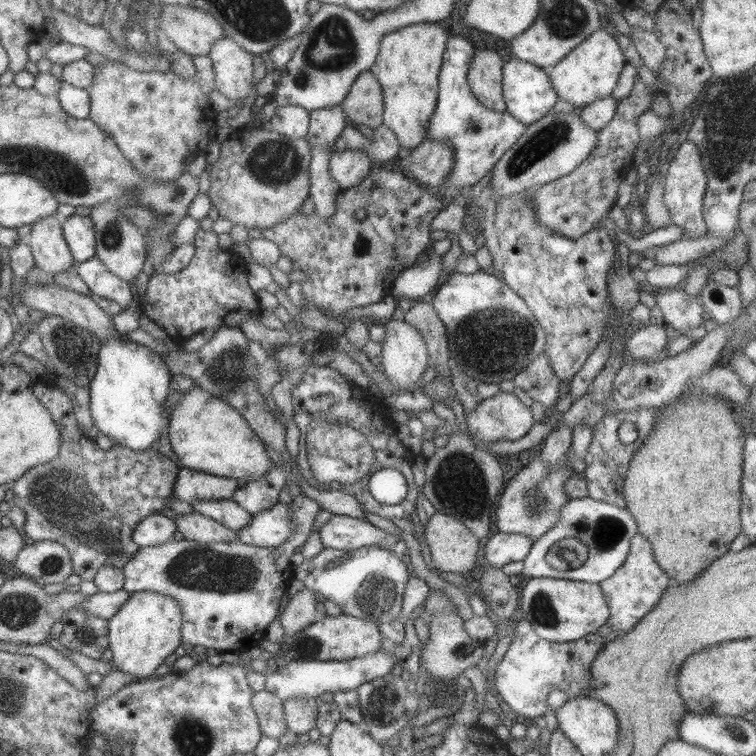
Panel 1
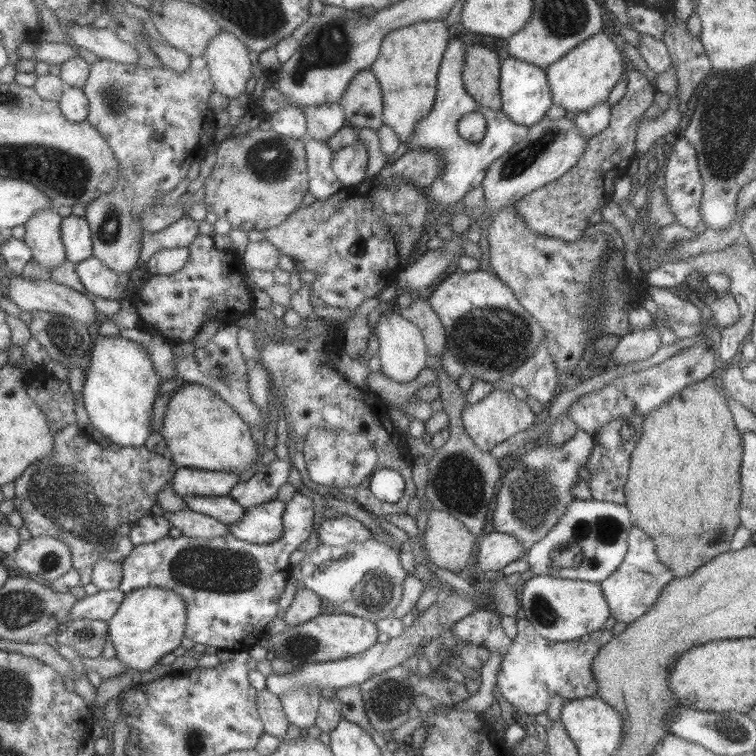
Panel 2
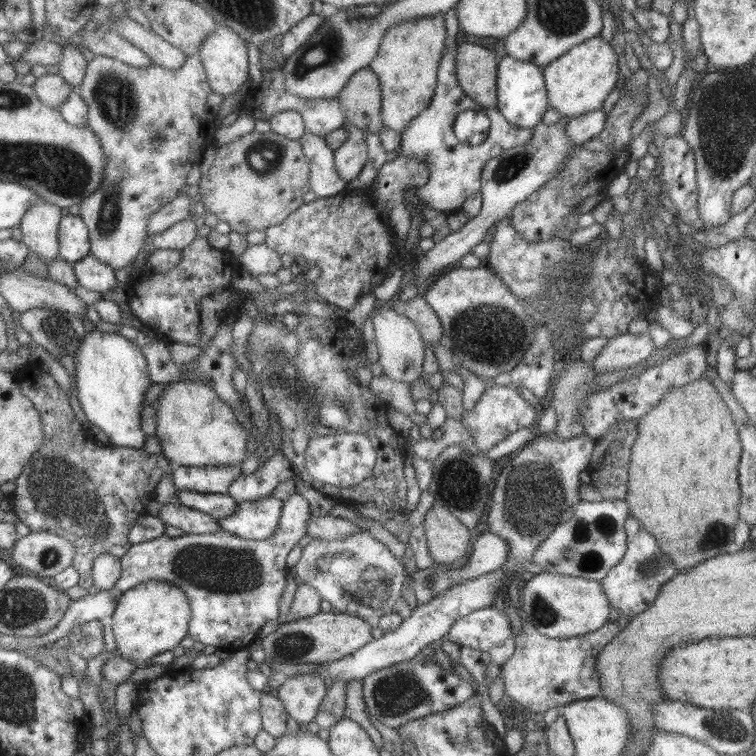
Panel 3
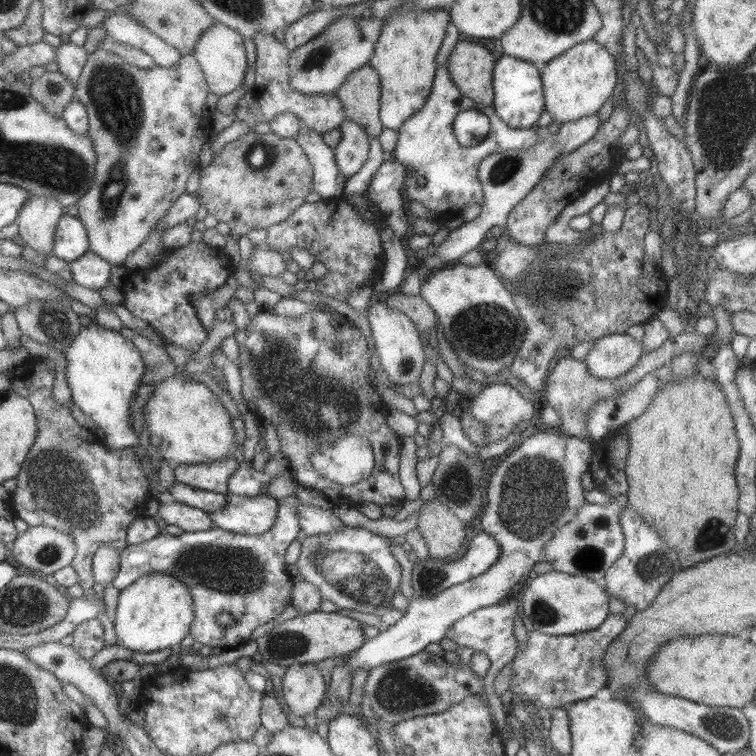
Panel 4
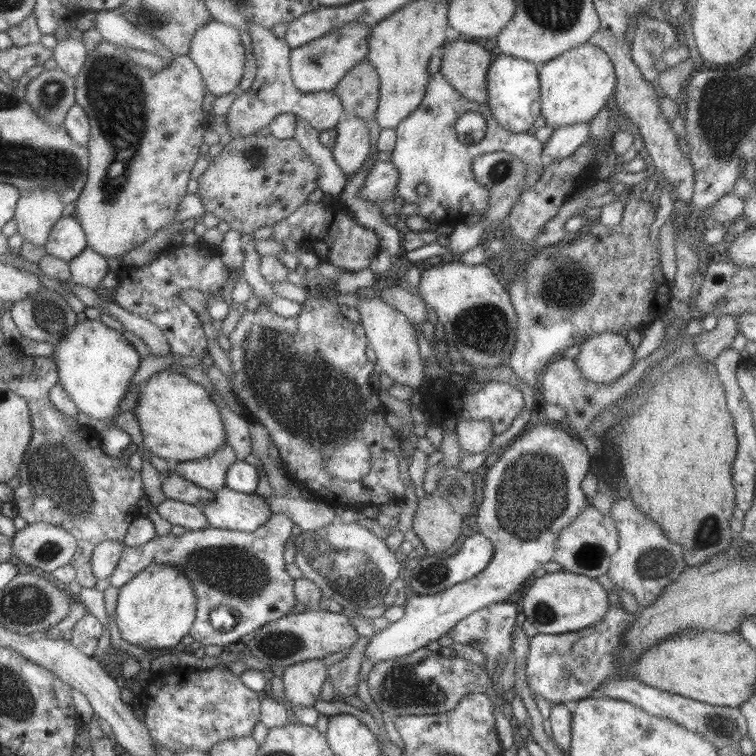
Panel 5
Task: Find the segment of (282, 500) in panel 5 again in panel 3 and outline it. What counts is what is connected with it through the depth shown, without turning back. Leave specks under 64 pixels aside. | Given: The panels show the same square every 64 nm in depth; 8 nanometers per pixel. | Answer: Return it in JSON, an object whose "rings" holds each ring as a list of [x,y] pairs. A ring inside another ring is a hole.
{"rings":[[[309,514],[307,518],[307,532],[312,539],[321,538],[321,540],[341,540],[345,536],[351,536],[359,528],[347,519],[325,514],[323,516],[313,516]]]}

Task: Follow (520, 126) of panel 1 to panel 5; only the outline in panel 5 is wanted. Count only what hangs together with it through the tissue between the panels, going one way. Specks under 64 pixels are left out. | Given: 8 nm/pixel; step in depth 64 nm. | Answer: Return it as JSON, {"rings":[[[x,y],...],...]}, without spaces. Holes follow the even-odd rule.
{"rings":[[[438,71],[436,74],[430,76],[429,83],[427,84],[426,93],[421,98],[419,106],[406,116],[397,126],[394,128],[396,132],[396,140],[393,150],[386,156],[387,159],[397,169],[397,186],[395,186],[395,194],[401,197],[403,203],[417,204],[417,215],[423,217],[426,222],[434,223],[435,225],[449,225],[451,227],[463,224],[463,221],[470,212],[470,210],[476,210],[480,215],[485,213],[487,209],[487,203],[489,203],[489,188],[485,188],[481,183],[478,183],[473,178],[471,173],[471,160],[475,156],[481,156],[481,154],[492,153],[495,151],[505,151],[505,153],[511,153],[519,158],[521,161],[527,163],[529,172],[527,172],[525,189],[521,192],[527,192],[527,189],[533,186],[533,183],[542,176],[545,163],[542,163],[542,144],[537,140],[534,135],[527,134],[525,132],[513,133],[501,128],[501,125],[497,125],[497,121],[493,119],[491,111],[486,106],[482,106],[479,103],[471,102],[466,98],[463,98],[459,92],[456,92],[449,84],[447,80]],[[465,111],[477,111],[483,115],[485,119],[485,136],[477,142],[477,144],[461,144],[457,138],[457,132],[455,132],[455,120],[459,115]],[[425,182],[429,191],[427,195],[419,196],[415,191],[417,184]]]}

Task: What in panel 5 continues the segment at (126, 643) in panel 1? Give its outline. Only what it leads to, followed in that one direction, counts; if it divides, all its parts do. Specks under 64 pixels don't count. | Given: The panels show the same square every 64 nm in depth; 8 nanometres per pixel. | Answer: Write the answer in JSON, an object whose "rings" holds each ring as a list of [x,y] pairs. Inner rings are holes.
{"rings":[[[151,564],[118,587],[114,619],[120,636],[125,642],[145,651],[174,650],[177,642],[188,634],[195,613],[193,586],[170,565]]]}

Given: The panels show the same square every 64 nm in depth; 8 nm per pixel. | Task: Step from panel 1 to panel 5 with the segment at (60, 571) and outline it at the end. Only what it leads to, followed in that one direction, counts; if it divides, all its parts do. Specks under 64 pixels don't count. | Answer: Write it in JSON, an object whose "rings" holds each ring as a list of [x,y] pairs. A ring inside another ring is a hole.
{"rings":[[[45,522],[27,524],[17,530],[11,539],[12,555],[23,563],[25,569],[39,568],[44,575],[49,575],[56,568],[70,564],[77,551],[76,539],[62,527]]]}

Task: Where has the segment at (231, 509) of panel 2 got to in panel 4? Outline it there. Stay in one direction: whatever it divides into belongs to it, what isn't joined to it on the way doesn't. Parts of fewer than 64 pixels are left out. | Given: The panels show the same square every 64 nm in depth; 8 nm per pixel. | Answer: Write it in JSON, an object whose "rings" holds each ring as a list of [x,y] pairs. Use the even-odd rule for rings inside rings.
{"rings":[[[173,482],[168,492],[176,502],[206,513],[219,511],[227,505],[227,498],[223,494],[199,491],[177,482]]]}

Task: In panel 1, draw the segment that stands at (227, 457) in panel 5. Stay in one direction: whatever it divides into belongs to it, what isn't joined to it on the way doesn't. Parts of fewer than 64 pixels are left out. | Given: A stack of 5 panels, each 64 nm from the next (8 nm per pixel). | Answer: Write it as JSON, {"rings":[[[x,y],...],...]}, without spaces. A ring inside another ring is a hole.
{"rings":[[[181,467],[172,489],[172,496],[181,503],[191,505],[201,500],[228,500],[237,488],[238,483],[235,480]]]}

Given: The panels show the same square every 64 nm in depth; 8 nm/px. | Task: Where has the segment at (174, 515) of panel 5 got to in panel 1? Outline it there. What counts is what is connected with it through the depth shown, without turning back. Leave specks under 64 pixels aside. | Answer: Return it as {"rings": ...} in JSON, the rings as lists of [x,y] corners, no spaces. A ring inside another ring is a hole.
{"rings":[[[191,512],[191,514],[177,514],[175,526],[181,532],[185,540],[195,540],[195,542],[233,542],[237,540],[237,533],[223,524],[215,522],[212,518],[207,518],[201,514]]]}

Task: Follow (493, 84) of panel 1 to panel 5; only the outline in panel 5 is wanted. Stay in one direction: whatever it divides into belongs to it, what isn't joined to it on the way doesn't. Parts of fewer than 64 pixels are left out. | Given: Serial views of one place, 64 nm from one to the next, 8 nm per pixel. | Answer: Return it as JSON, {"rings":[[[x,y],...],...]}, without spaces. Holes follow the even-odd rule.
{"rings":[[[463,37],[442,46],[440,74],[463,98],[483,106],[487,102],[486,75],[491,54]]]}

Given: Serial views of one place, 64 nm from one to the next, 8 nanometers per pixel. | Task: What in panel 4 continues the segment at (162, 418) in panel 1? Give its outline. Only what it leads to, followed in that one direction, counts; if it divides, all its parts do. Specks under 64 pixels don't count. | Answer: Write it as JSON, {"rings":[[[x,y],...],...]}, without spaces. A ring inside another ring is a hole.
{"rings":[[[90,321],[88,325],[81,326],[69,348],[63,350],[63,355],[65,379],[71,391],[71,400],[103,431],[105,439],[102,440],[102,445],[113,451],[137,446],[138,423],[131,424],[129,408],[139,380],[143,372],[147,371],[147,364],[143,362],[137,347],[128,338],[123,338],[119,331]]]}

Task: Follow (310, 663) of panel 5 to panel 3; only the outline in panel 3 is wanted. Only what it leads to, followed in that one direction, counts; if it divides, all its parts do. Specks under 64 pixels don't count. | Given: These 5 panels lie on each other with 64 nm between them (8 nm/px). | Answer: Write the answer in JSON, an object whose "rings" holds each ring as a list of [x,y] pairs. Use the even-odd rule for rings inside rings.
{"rings":[[[311,671],[282,677],[276,691],[286,714],[303,728],[314,720],[326,692],[323,680]]]}

